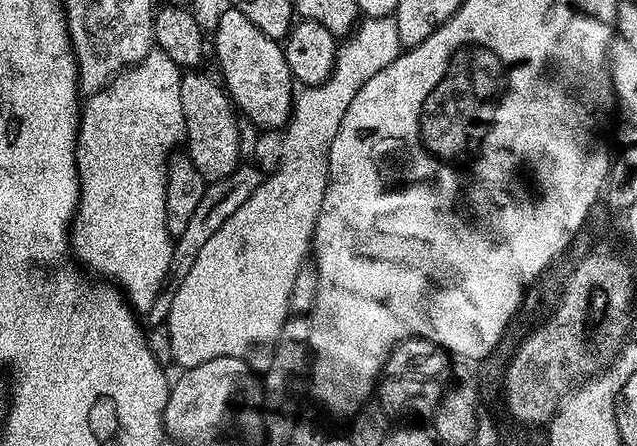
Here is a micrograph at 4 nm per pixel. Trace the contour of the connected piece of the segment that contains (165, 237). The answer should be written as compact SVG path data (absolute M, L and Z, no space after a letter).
M156 49L149 50L147 57L143 57L140 63L120 71L119 74L113 76L112 81L102 91L97 91L95 94L88 96L79 111L77 180L81 189L77 192L77 213L73 216L71 224L71 255L78 264L86 263L97 274L94 276L113 275L114 280L112 282L119 285L124 297L128 299L130 307L137 313L149 311L156 305L157 298L161 295L161 286L164 285L165 278L169 275L169 266L173 263L173 243L175 243L175 239L167 229L167 169L169 168L170 155L174 154L182 146L185 137L183 104L179 97L182 74L182 68L177 67L175 61L171 61L171 57L167 57L167 53Z

